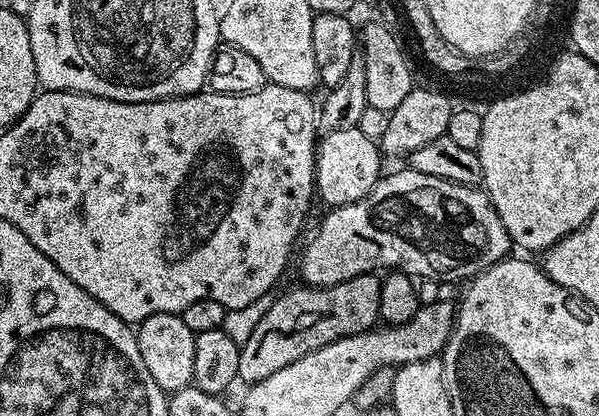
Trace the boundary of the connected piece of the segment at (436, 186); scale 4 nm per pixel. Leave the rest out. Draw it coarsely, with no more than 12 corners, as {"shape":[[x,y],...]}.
{"shape":[[410,168],[319,222],[308,287],[470,280],[512,253],[486,190]]}

